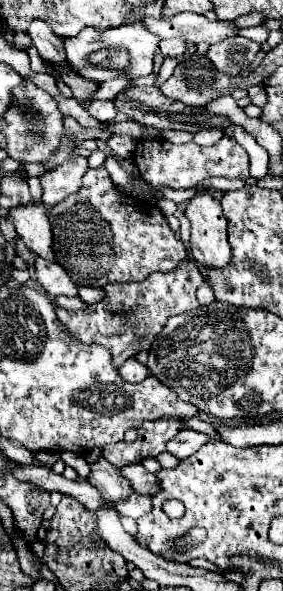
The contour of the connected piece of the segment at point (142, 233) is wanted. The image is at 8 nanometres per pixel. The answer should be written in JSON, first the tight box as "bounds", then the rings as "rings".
{"bounds":[50,167,188,287],"rings":[[[104,167],[90,169],[84,175],[84,185],[76,195],[68,195],[62,203],[50,209],[50,223],[52,223],[52,251],[54,259],[68,271],[68,277],[76,285],[92,285],[102,287],[106,283],[128,283],[128,281],[142,281],[154,271],[172,271],[176,269],[186,257],[188,249],[180,241],[177,234],[168,227],[166,217],[162,211],[152,203],[142,203],[140,199],[130,199],[110,179]]]}

